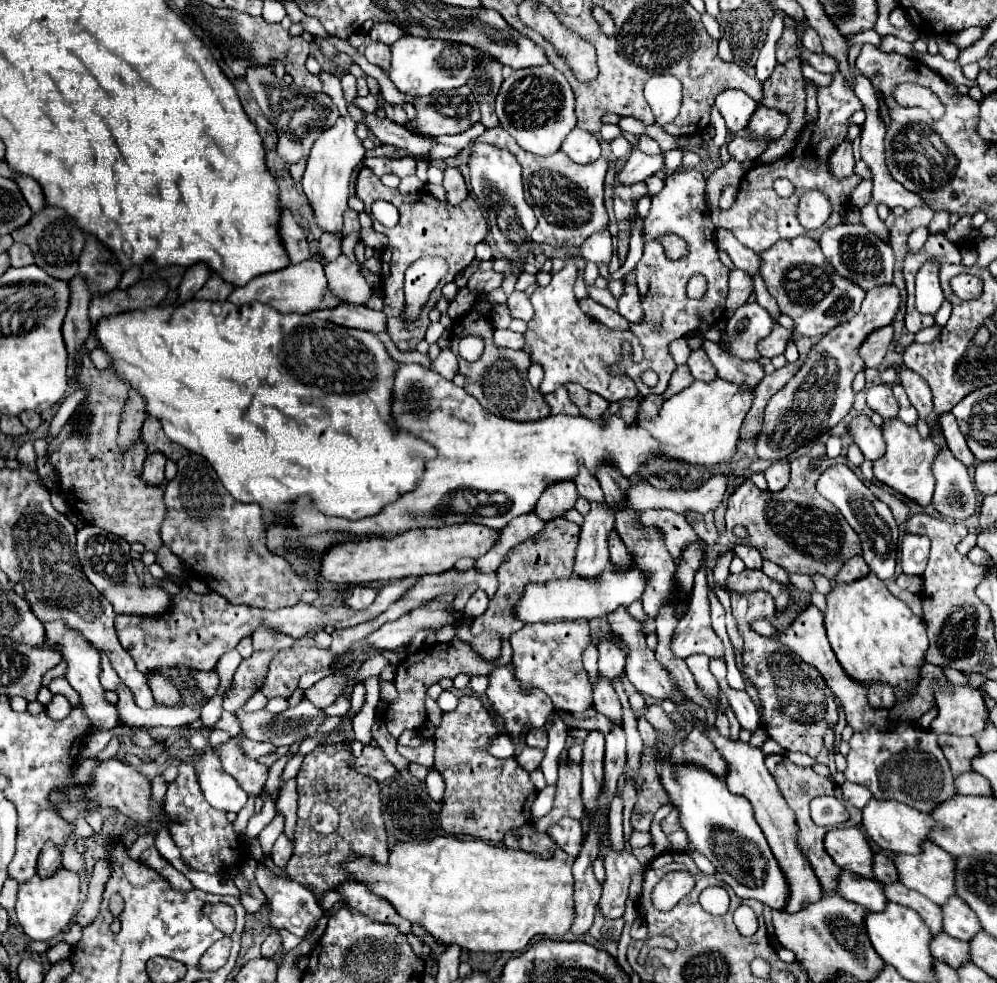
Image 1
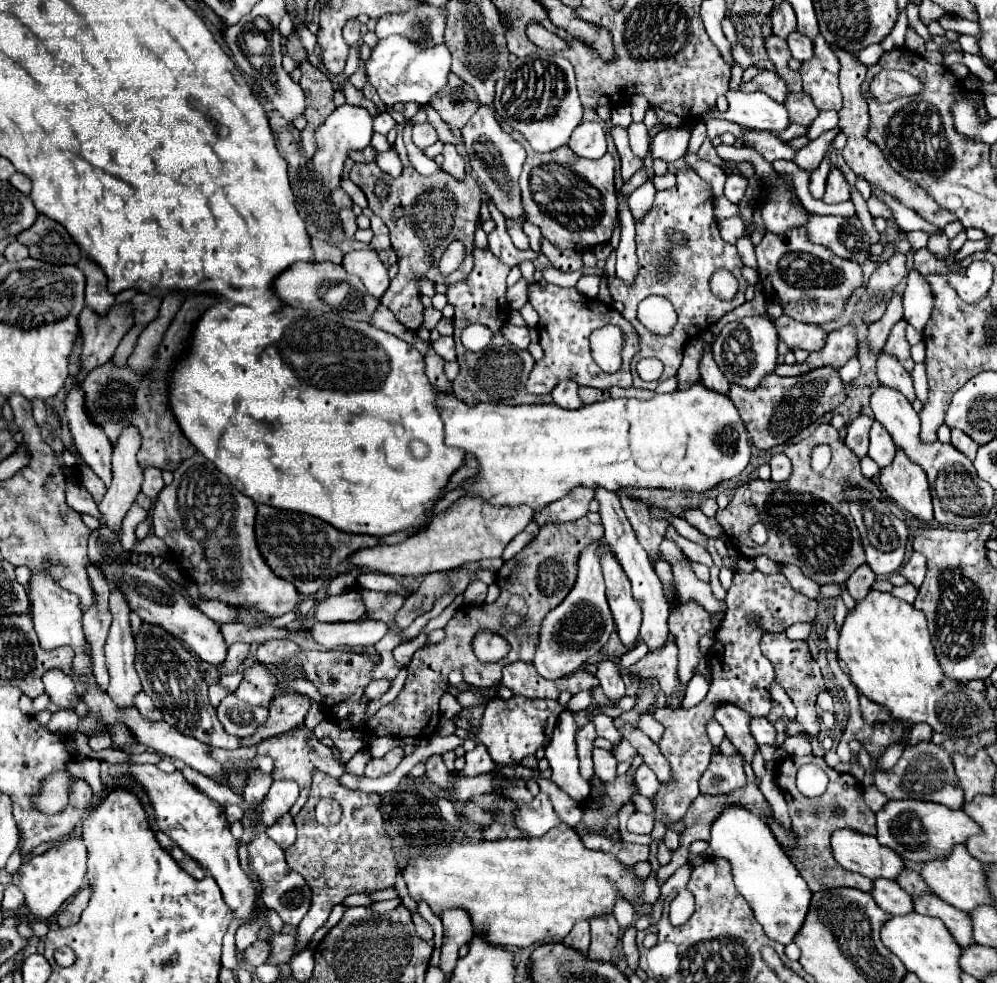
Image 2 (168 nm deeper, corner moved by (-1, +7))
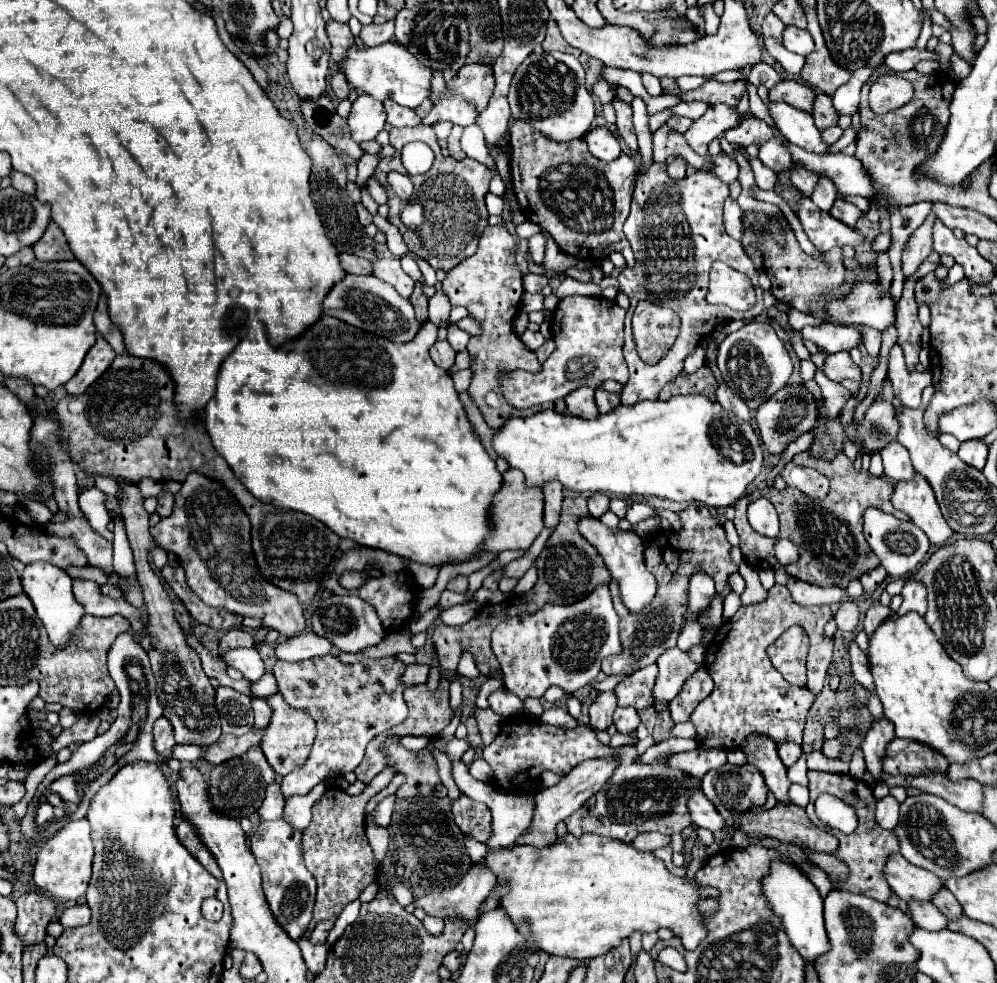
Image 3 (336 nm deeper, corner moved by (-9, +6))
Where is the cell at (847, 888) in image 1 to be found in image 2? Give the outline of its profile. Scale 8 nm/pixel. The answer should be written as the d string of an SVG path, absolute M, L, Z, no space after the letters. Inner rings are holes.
M877 879L873 883L873 897L877 905L891 915L907 915L913 911L913 897L907 895L895 881Z

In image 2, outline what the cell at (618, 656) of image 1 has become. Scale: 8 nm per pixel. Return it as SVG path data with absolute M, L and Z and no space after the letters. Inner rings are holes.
M601 661L597 665L597 679L601 681L601 689L603 693L611 699L611 701L619 701L625 697L625 685L619 673L619 665L613 661Z

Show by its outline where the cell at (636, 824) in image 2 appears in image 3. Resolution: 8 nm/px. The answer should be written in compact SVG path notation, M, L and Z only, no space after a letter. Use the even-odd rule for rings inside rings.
M645 832L645 834L639 834L637 838L635 838L635 842L633 842L633 846L635 848L639 848L639 850L657 850L657 848L661 848L661 846L669 846L669 836L665 836L665 834L659 834L659 832Z

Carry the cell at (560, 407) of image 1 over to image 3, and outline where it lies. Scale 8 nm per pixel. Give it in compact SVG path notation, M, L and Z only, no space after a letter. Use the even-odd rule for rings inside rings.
M577 388L575 392L565 396L565 404L567 404L567 412L579 418L595 418L599 414L595 400L593 400L595 390L593 388Z

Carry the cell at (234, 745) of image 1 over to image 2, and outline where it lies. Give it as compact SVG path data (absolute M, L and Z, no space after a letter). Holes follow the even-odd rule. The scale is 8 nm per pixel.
M255 771L255 777L249 777L245 791L243 791L243 799L249 805L249 809L257 809L259 803L265 799L269 787L273 783L273 777L261 771Z

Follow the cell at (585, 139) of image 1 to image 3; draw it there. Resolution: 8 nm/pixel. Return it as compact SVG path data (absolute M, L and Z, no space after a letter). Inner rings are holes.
M597 126L593 130L587 132L587 136L583 138L589 146L589 152L603 162L611 162L621 154L621 146L615 138L615 134L607 128L607 126Z

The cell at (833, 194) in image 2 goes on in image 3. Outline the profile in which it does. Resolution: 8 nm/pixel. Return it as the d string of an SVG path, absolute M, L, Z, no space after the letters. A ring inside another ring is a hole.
M835 200L835 204L833 204L833 208L829 210L829 214L831 214L833 218L837 218L837 220L843 220L843 222L849 224L849 226L855 226L855 222L857 222L859 216L861 216L861 210L859 210L857 206L845 202L845 200Z

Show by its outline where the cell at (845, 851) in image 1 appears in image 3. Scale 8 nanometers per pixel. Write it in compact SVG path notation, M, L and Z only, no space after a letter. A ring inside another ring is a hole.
M891 854L885 860L883 876L901 900L931 900L931 896L943 888L943 882L935 874L909 864L901 854Z

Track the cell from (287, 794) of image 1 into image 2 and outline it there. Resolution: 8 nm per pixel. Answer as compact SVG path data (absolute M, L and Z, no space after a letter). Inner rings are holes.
M305 723L293 727L291 731L287 733L281 733L281 735L275 735L271 739L265 739L257 745L257 755L267 755L275 761L275 769L273 769L273 779L291 779L291 781L297 781L299 787L301 787L301 795L299 799L295 801L295 805L291 807L291 815L297 815L301 811L301 807L307 803L307 797L309 797L309 787L311 787L311 775L313 771L321 771L321 773L329 773L331 777L341 777L345 773L345 767L339 763L339 759L333 757L331 749L325 747L311 729L305 727Z

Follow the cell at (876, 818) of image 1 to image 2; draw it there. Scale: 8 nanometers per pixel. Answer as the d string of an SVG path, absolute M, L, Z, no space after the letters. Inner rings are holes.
M919 799L889 801L885 809L877 813L879 843L913 863L945 859L955 845L965 845L967 839L977 833L981 833L981 827L965 811L953 811L933 801L919 801Z

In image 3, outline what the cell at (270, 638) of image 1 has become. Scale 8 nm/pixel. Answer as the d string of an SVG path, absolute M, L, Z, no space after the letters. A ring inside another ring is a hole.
M333 654L295 664L277 660L273 676L277 678L279 692L293 708L307 708L317 722L317 738L309 760L301 768L283 776L281 792L285 800L291 796L305 796L315 784L323 782L329 772L343 776L345 772L355 770L363 758L367 742L407 718L407 704L403 700L405 688L399 686L403 670L405 664L395 656L379 660L365 658L357 664L343 664Z

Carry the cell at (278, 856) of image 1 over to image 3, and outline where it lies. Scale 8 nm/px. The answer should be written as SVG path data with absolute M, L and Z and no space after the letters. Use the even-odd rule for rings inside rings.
M317 784L307 796L291 796L285 804L283 820L287 820L293 828L299 828L301 832L311 822L311 806L321 798L321 792L327 790L327 784Z

